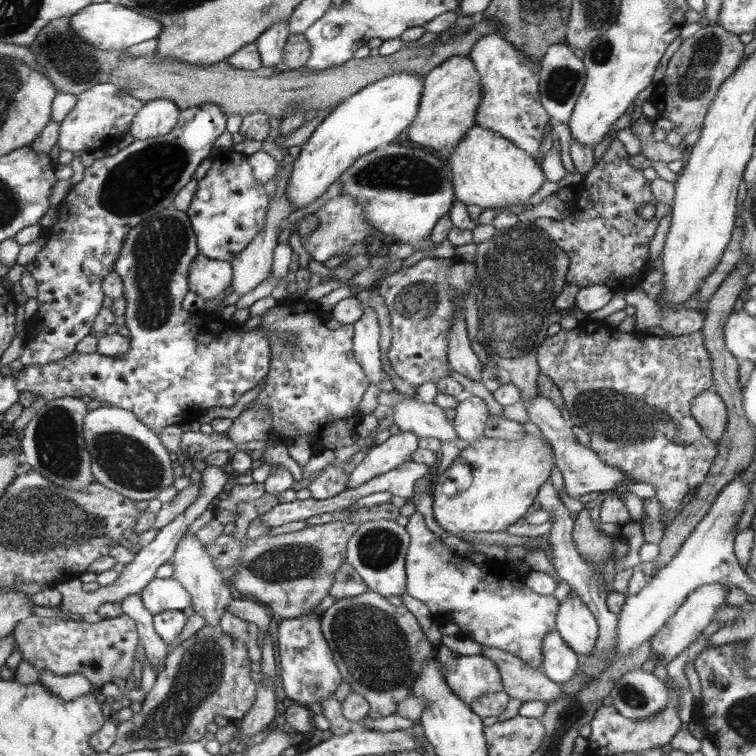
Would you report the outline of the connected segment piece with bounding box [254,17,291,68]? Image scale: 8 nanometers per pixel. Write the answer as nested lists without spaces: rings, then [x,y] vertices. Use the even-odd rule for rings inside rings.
[[[281,20],[273,24],[266,33],[254,43],[257,46],[263,68],[275,68],[282,63],[284,46],[290,37],[289,20]]]

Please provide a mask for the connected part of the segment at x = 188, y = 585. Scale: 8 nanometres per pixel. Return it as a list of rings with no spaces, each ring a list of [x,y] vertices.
[[[186,535],[176,548],[172,561],[174,571],[172,578],[178,580],[180,585],[189,593],[190,604],[196,613],[206,619],[206,625],[218,625],[219,616],[227,609],[233,600],[231,589],[224,583],[220,570],[216,569],[206,546],[201,544],[201,535]]]

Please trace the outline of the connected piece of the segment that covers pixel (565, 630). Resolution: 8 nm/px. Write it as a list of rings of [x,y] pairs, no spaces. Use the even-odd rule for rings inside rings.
[[[578,596],[566,597],[558,609],[556,630],[562,640],[578,657],[590,656],[600,635],[597,617]]]

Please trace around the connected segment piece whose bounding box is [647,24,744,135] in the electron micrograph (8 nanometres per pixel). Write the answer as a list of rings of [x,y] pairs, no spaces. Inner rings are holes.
[[[704,24],[694,36],[684,39],[670,59],[664,78],[647,96],[658,113],[656,119],[670,120],[674,123],[674,130],[681,135],[704,126],[718,91],[738,69],[742,56],[744,44],[738,36],[726,31],[720,24]]]

